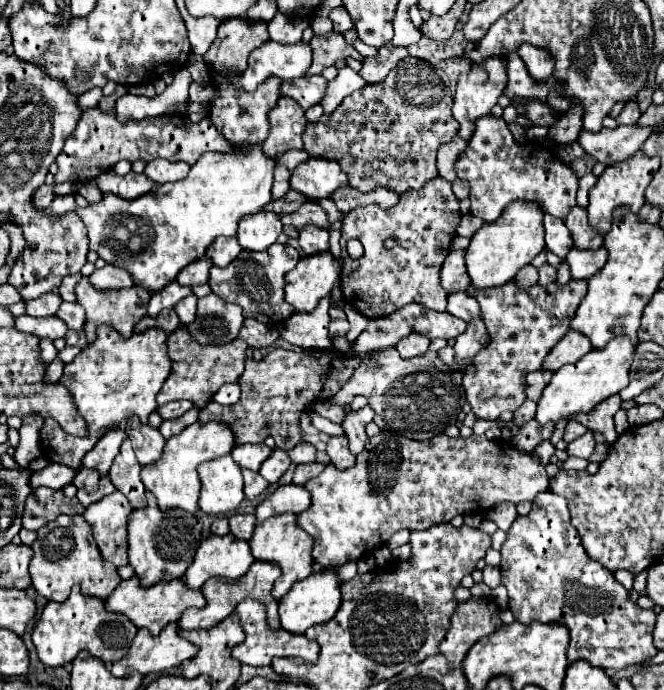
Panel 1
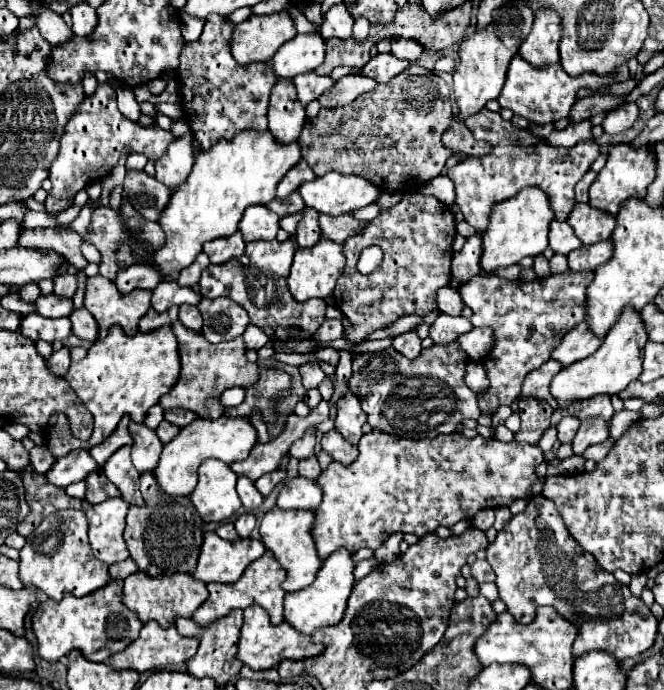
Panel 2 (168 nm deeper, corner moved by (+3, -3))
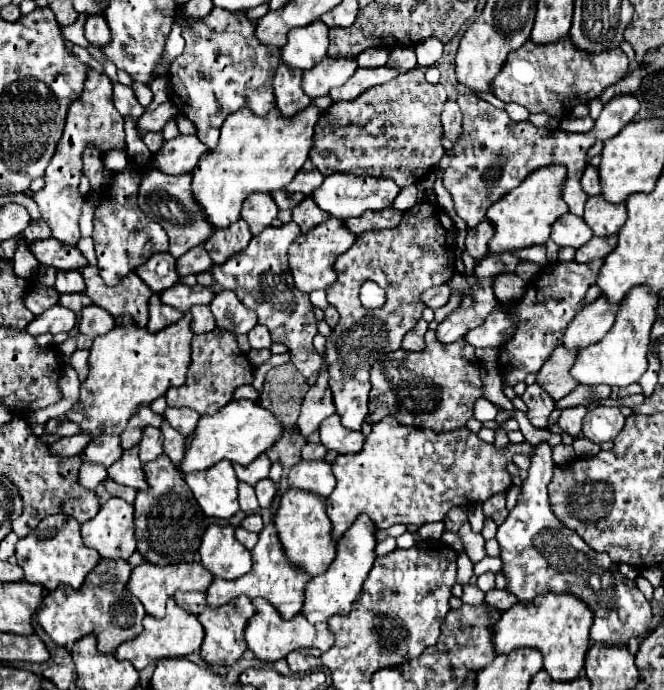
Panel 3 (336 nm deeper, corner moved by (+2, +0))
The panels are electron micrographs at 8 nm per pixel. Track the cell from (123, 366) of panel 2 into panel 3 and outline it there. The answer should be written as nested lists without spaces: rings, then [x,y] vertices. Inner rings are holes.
[[[186,312],[178,324],[172,324],[166,330],[152,334],[146,328],[134,326],[134,320],[128,316],[128,328],[122,322],[118,322],[108,334],[94,338],[90,348],[90,378],[86,378],[86,382],[82,382],[80,388],[80,402],[84,410],[70,410],[66,414],[68,420],[80,424],[82,432],[90,432],[96,438],[104,434],[122,434],[128,420],[138,412],[140,406],[150,406],[150,402],[158,396],[164,396],[168,388],[182,386],[182,382],[186,380],[186,370],[190,366],[190,342],[194,336],[190,322],[190,312]]]

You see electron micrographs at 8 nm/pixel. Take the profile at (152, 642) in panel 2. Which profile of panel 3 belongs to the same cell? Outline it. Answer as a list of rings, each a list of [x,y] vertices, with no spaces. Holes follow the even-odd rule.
[[[170,598],[168,604],[170,606],[166,606],[166,616],[162,620],[146,616],[144,618],[144,632],[140,636],[136,636],[134,640],[128,640],[128,642],[120,644],[120,648],[116,650],[116,658],[118,660],[128,660],[128,662],[132,662],[132,666],[136,670],[142,670],[154,660],[160,660],[160,658],[182,658],[186,654],[192,654],[192,652],[200,650],[202,638],[204,638],[204,630],[202,630],[202,624],[198,622],[198,618],[194,618],[194,614],[186,612],[184,608],[178,608],[174,598]]]

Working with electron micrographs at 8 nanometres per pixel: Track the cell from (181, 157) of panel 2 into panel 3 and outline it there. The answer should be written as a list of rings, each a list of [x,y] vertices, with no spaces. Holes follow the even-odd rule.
[[[196,134],[176,136],[164,142],[164,148],[154,156],[154,164],[164,174],[190,174],[198,164],[198,158],[208,150]]]

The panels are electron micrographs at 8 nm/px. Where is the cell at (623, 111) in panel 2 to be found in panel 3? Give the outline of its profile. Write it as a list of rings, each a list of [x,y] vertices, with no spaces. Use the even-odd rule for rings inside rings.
[[[476,94],[458,96],[458,106],[464,114],[462,138],[452,146],[450,164],[444,170],[444,188],[452,196],[456,214],[466,222],[468,228],[474,228],[488,212],[488,208],[514,190],[526,174],[534,172],[546,164],[566,164],[568,180],[564,186],[564,200],[572,214],[582,216],[588,194],[580,186],[580,176],[586,168],[586,152],[598,140],[616,136],[626,124],[634,120],[640,110],[638,100],[632,94],[618,94],[618,98],[604,104],[602,114],[598,116],[594,128],[586,134],[536,128],[532,122],[512,122],[504,110],[494,108],[492,104],[480,100]]]

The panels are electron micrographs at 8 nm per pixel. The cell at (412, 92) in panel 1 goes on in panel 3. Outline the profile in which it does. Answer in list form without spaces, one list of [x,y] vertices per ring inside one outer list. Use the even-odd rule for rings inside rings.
[[[420,68],[404,72],[384,86],[360,94],[352,102],[334,102],[316,124],[310,162],[322,176],[336,172],[392,178],[398,186],[422,182],[442,160],[440,112],[446,102],[442,84],[428,84]]]

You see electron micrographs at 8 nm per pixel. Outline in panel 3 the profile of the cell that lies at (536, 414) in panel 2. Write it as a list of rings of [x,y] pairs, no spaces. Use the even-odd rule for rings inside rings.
[[[532,384],[522,394],[522,400],[528,406],[528,420],[532,422],[532,426],[534,428],[546,428],[550,408],[554,408],[554,404],[556,404],[550,398],[550,394],[546,394],[546,390],[542,390],[542,386]]]

